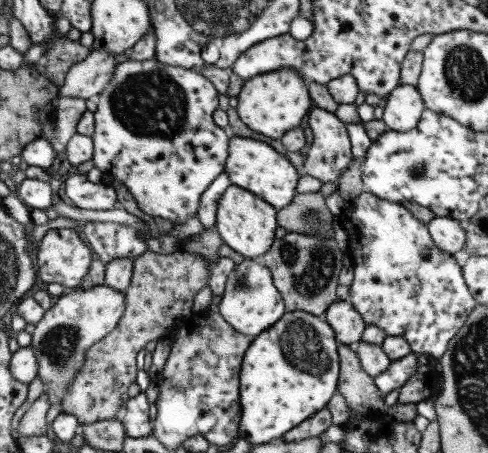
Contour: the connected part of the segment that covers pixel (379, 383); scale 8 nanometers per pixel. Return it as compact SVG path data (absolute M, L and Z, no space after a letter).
M411 351L404 357L390 361L387 369L373 378L373 383L382 397L388 395L390 391L397 391L402 387L416 372L418 365L418 360Z

